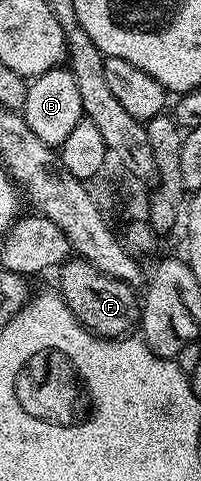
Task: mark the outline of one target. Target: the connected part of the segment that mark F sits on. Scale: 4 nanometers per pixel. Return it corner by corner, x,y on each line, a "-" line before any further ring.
65,261
59,267
60,297
68,305
70,312
74,312
76,319
93,334
99,334
102,338
125,337
131,331
128,329
137,325
140,316
137,291
122,280
114,280
114,276
106,276
106,272
100,272
89,262
75,261

